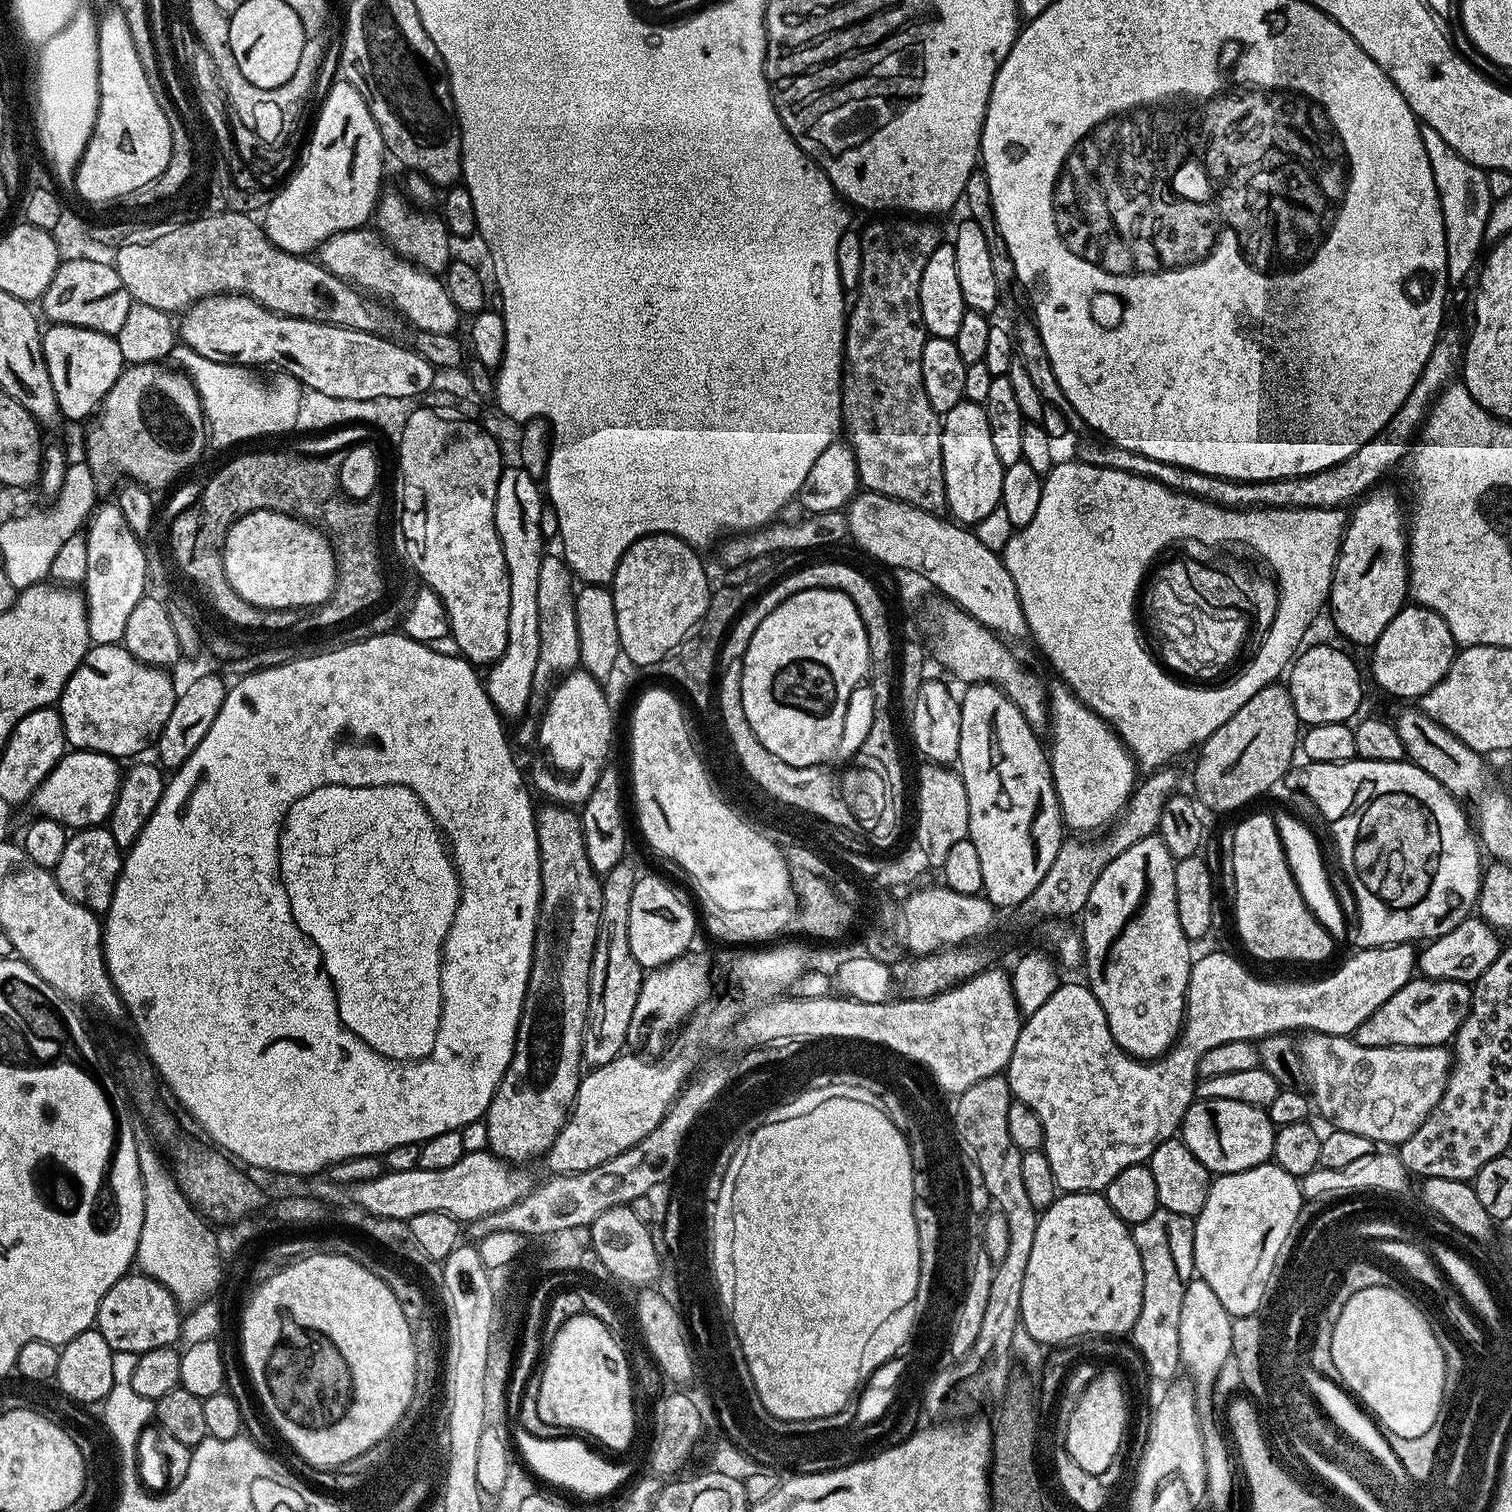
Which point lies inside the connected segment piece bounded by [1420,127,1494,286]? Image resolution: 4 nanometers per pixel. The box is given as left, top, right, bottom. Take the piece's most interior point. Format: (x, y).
(1466, 198)

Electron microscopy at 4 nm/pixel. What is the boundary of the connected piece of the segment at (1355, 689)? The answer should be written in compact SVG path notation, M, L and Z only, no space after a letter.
M1310 644L1292 661L1286 673L1286 687L1301 725L1343 724L1351 721L1364 696L1355 662L1340 648L1331 648L1328 644Z

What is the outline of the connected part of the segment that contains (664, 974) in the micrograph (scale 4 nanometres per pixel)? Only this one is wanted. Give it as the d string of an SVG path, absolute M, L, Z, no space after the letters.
M692 955L679 956L674 962L651 969L645 975L638 1006L634 1006L631 1035L635 1039L637 1036L644 1044L660 1044L676 1027L679 1029L693 1013L709 1003L712 980L708 977L708 964L702 957Z

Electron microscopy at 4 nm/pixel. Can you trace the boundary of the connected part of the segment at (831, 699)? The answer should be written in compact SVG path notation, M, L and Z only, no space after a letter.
M802 590L770 610L746 646L742 661L742 710L746 710L746 722L774 758L798 768L824 766L843 740L860 750L870 734L874 718L871 670L866 626L854 602L838 590Z

